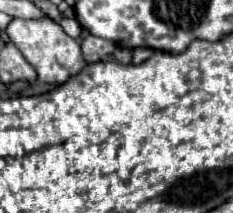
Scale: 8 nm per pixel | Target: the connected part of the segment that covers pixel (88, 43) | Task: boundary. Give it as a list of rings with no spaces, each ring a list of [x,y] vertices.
[[[85,36],[81,40],[81,50],[83,50],[83,58],[87,62],[99,62],[103,58],[107,58],[109,54],[113,54],[113,50],[117,48],[115,42],[111,40],[105,40],[105,38],[99,38],[99,36]]]

